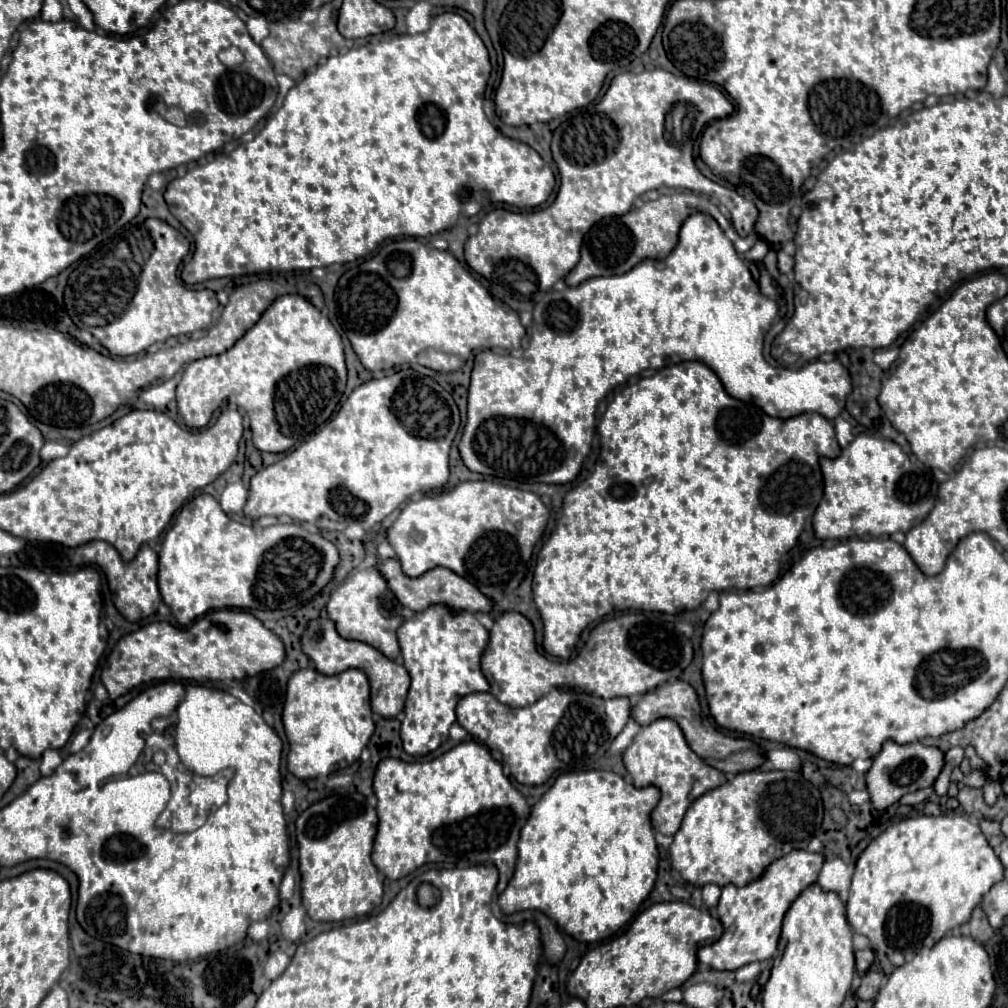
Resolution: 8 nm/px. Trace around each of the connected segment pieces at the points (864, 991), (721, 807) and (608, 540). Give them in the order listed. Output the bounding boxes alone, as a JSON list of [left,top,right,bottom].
[[857,970,885,1000],[671,770,823,886],[533,362,841,658]]

